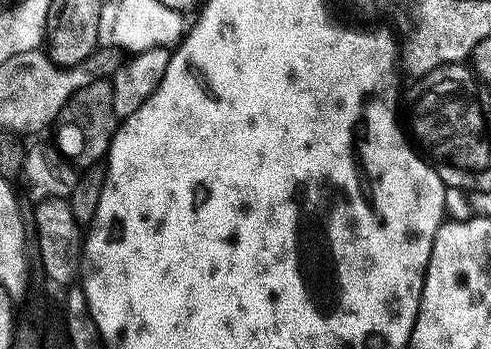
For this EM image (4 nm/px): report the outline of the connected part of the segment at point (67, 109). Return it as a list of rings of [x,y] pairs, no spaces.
[[[104,78],[80,88],[63,105],[55,120],[57,127],[57,147],[65,159],[70,159],[77,169],[88,169],[100,164],[106,158],[113,134],[119,120],[113,114],[113,87]]]

